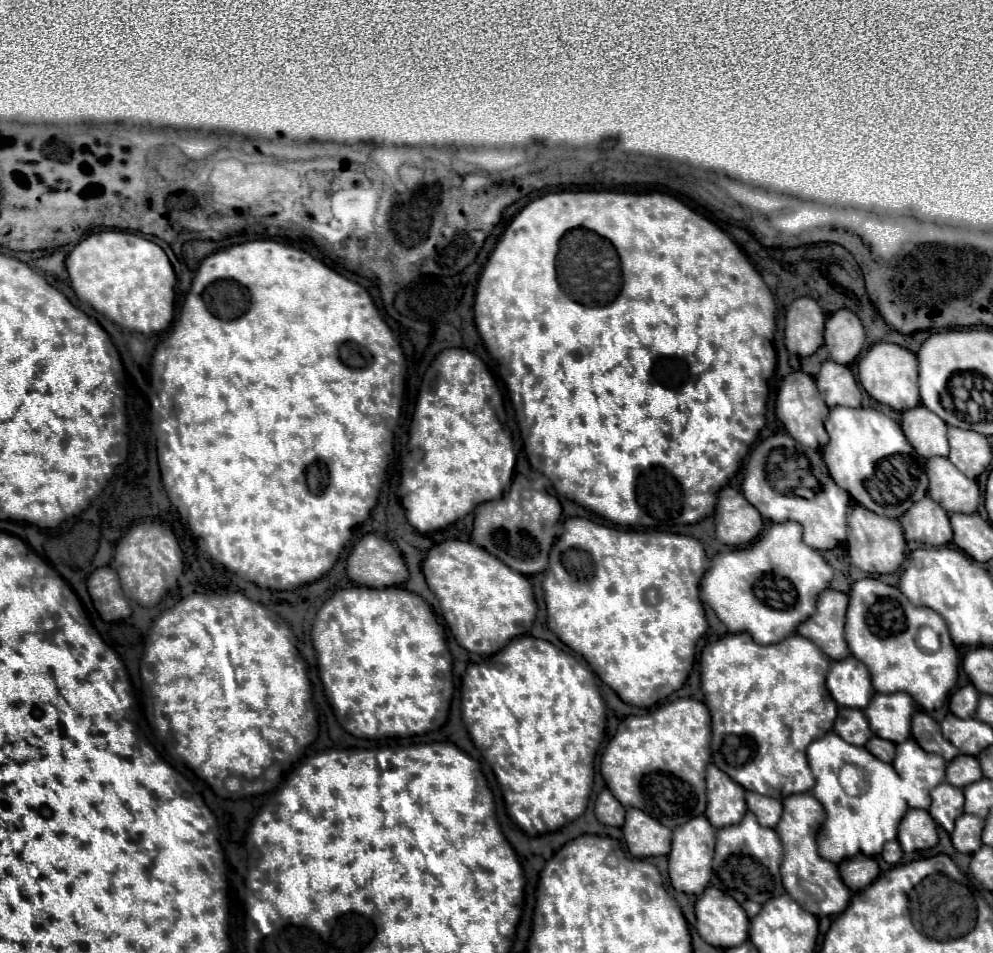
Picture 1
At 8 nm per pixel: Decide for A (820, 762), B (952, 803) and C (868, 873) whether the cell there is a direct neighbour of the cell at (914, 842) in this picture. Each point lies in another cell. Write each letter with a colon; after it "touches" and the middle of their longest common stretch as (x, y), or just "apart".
A: touches (904, 814)
B: touches (932, 818)
C: apart

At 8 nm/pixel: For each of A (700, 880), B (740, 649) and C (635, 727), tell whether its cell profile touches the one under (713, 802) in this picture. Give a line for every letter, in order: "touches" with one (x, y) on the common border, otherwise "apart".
A: touches (709, 821)
B: touches (728, 775)
C: touches (705, 788)

